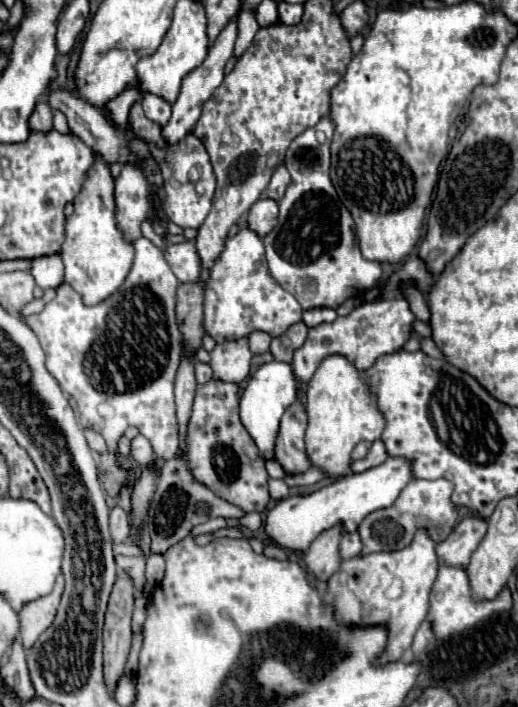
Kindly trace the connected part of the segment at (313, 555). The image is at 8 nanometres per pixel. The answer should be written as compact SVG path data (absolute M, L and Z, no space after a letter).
M336 524L328 530L324 530L306 550L304 554L304 564L310 568L310 572L320 578L320 580L328 580L336 568L340 568L342 560L340 560L340 540L344 536L344 526Z

